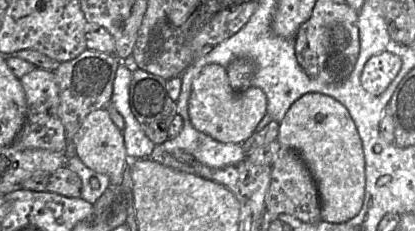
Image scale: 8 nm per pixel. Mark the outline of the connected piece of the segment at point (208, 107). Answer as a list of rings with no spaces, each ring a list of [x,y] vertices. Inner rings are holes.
[[[218,64],[205,65],[192,83],[188,101],[188,115],[193,127],[222,143],[242,144],[255,132],[267,114],[267,98],[264,91],[250,86],[243,92],[235,92],[230,86],[226,69]]]

